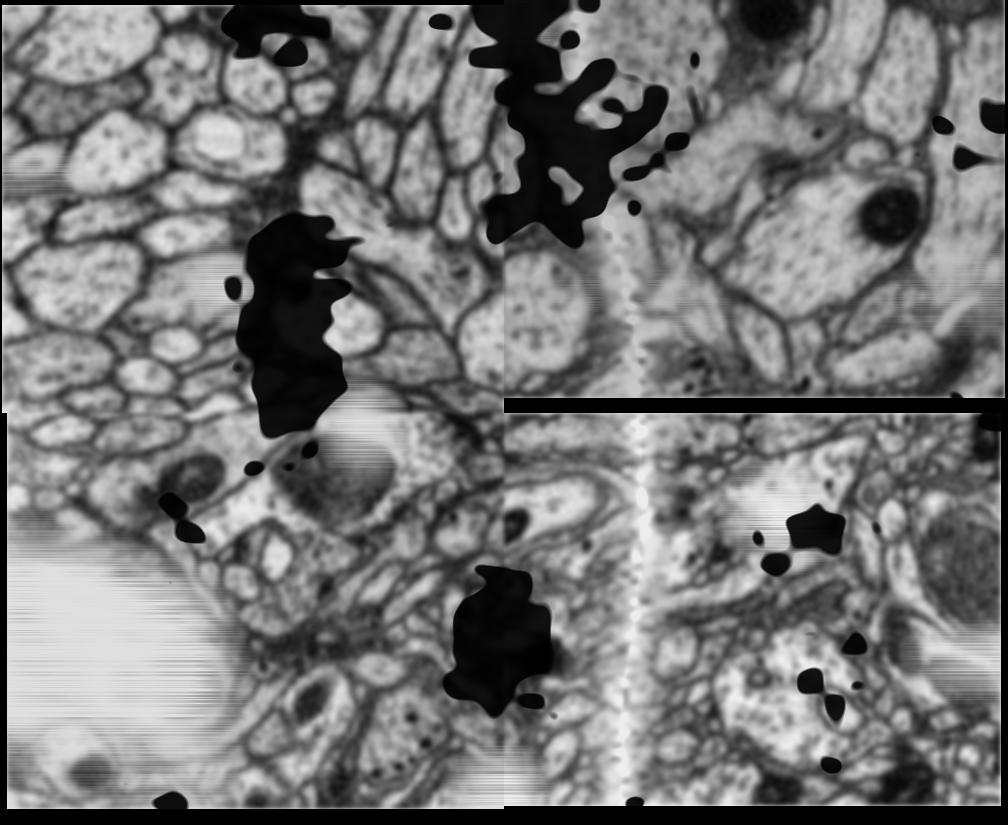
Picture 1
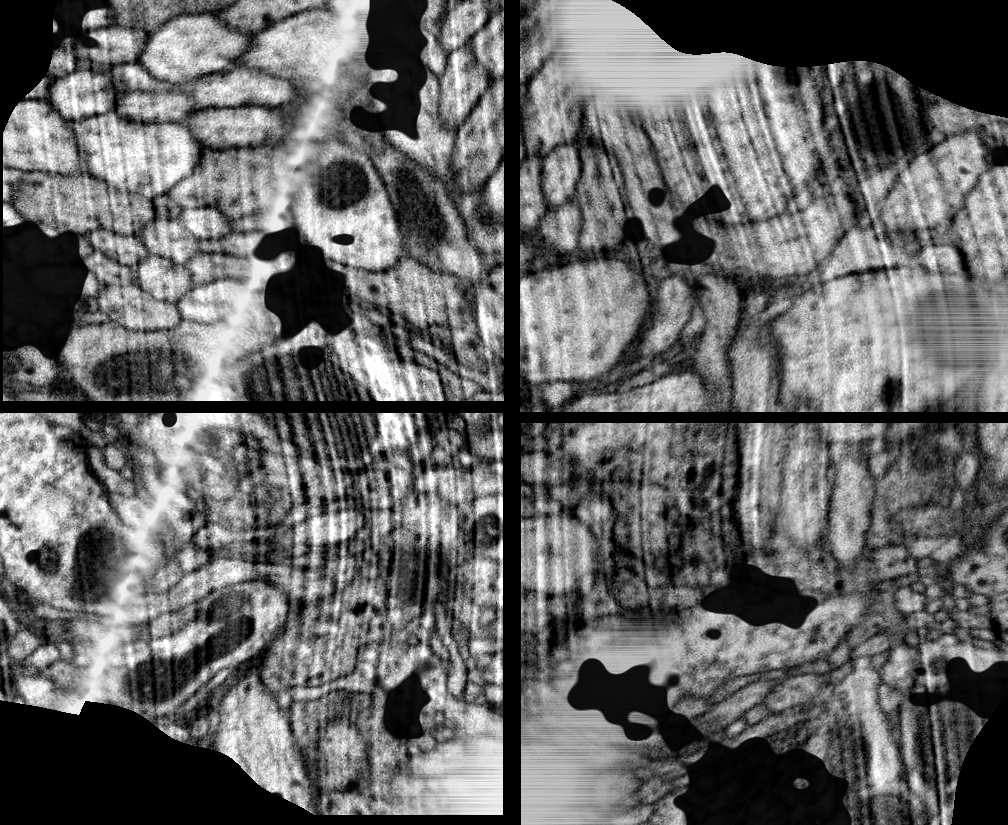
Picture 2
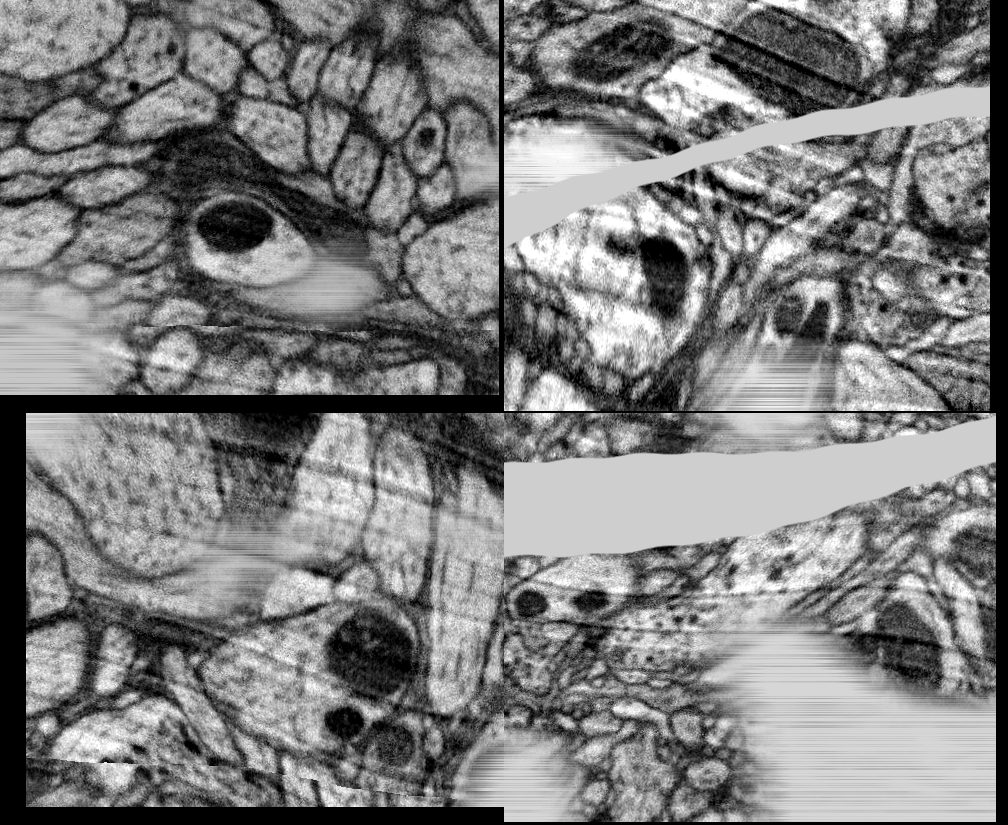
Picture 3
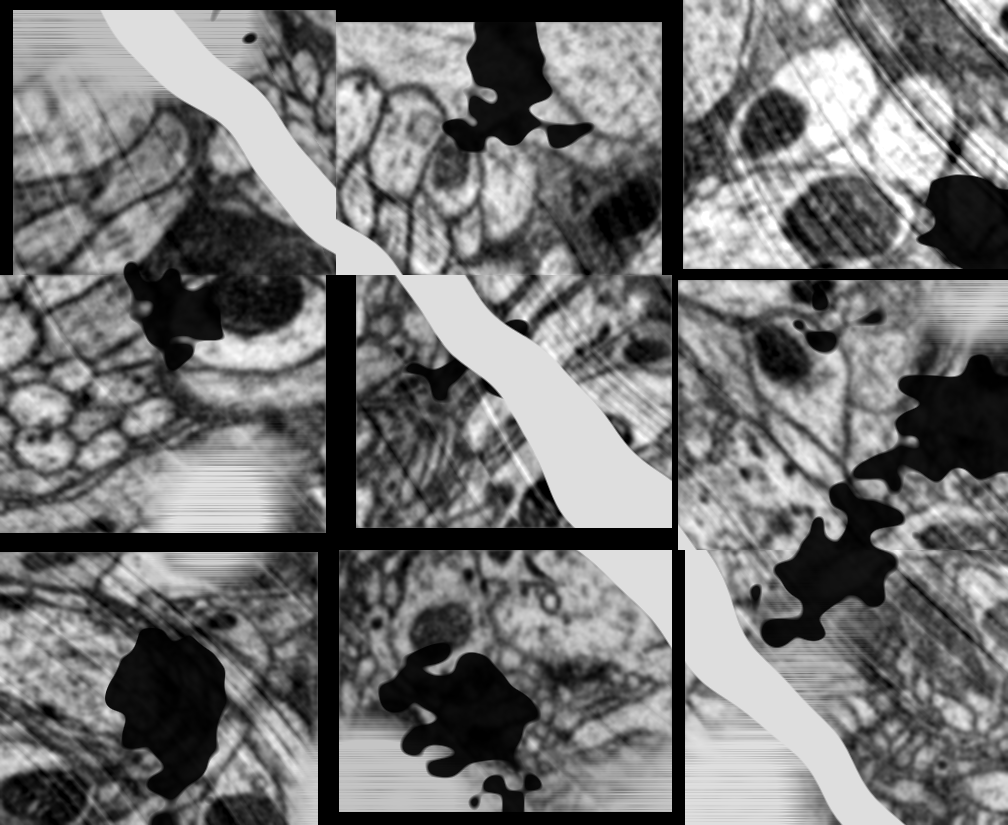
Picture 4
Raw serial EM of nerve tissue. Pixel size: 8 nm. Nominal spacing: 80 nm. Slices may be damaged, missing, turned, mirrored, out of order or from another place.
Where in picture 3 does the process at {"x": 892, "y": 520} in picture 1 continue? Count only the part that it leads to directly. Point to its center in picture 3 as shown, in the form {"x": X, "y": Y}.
{"x": 964, "y": 606}

